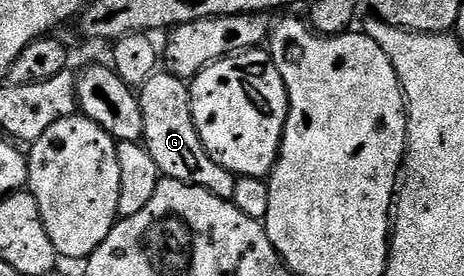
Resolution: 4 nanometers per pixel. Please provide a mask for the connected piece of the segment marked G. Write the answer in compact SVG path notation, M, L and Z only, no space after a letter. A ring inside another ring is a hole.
M157 71L142 85L137 96L141 103L141 115L145 119L142 144L147 146L149 155L157 159L160 174L186 185L196 185L229 201L237 178L217 164L209 151L205 151L205 143L201 143L201 135L197 135L197 127L193 123L188 82L170 71Z

